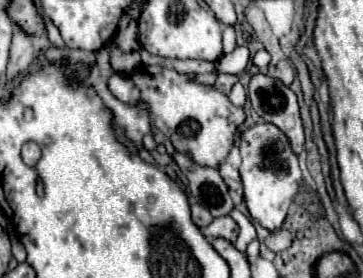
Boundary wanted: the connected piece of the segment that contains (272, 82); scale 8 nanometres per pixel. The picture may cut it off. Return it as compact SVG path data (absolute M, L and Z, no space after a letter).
M254 73L248 85L250 103L252 109L268 123L274 123L278 129L282 129L296 153L304 147L304 127L300 119L300 107L296 93L284 85L280 79L266 75L266 73Z

